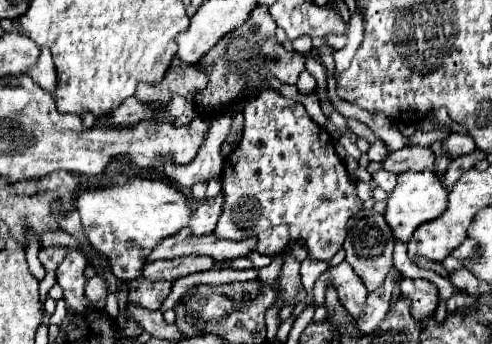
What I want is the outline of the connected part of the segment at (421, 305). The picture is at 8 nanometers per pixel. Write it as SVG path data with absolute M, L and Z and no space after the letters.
M402 280L402 298L410 298L412 302L412 314L416 320L428 318L428 314L434 314L438 308L438 288L428 280Z

